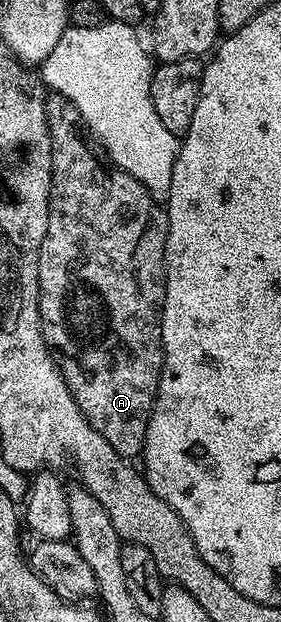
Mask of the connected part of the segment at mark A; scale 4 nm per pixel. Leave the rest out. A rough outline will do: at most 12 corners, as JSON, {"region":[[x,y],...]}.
{"region":[[45,101],[39,314],[79,410],[140,457],[166,209]]}

